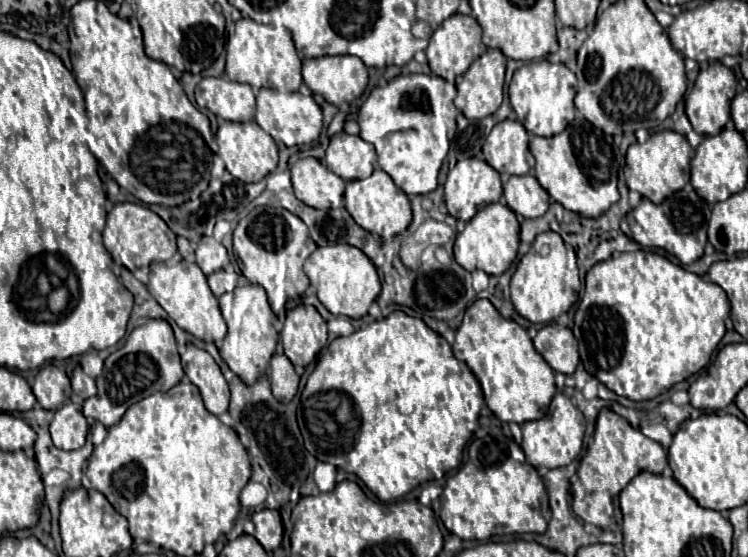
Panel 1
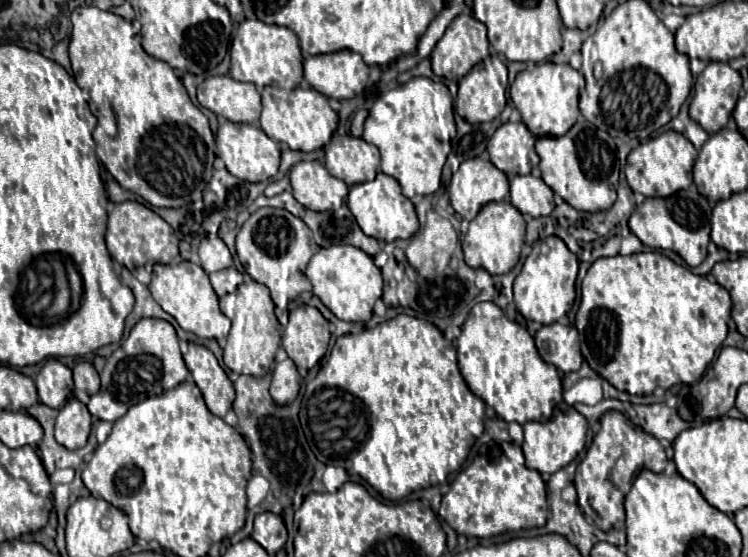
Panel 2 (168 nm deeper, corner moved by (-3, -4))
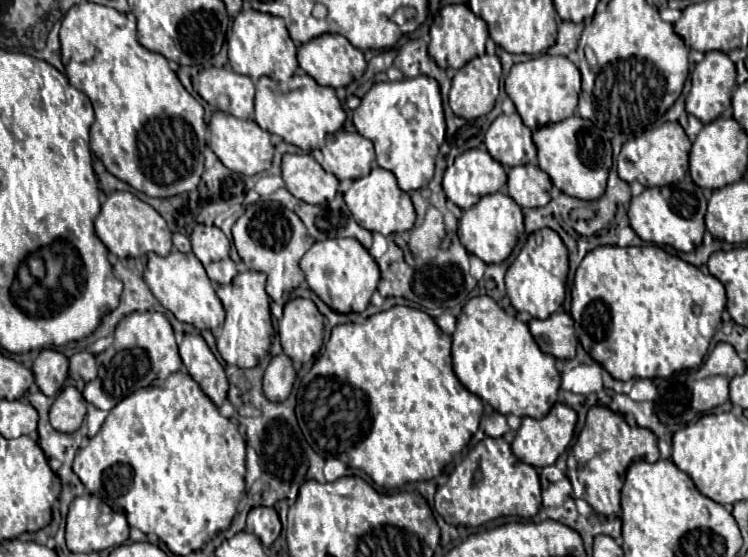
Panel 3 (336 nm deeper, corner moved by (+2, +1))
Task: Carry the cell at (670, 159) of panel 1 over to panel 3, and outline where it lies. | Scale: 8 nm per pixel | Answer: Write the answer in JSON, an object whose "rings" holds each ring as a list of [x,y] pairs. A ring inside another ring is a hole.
{"rings":[[[664,123],[656,129],[642,133],[640,137],[624,143],[618,155],[618,175],[626,183],[638,181],[644,187],[664,187],[670,183],[678,183],[688,173],[688,157],[690,157],[692,143],[686,137],[680,123]]]}

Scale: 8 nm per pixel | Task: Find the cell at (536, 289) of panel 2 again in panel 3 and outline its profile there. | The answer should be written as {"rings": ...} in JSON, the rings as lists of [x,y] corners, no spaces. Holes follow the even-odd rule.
{"rings":[[[534,231],[522,247],[516,261],[506,271],[506,291],[516,311],[526,311],[536,319],[546,319],[556,313],[566,297],[568,275],[568,249],[556,231]]]}

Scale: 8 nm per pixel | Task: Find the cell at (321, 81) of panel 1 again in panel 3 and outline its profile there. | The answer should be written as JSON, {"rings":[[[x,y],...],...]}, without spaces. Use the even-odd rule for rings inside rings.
{"rings":[[[334,33],[320,35],[320,37],[300,45],[298,47],[298,63],[310,77],[314,77],[316,83],[320,83],[324,87],[332,87],[332,89],[346,87],[352,79],[360,79],[362,73],[366,71],[366,59],[364,59],[362,51],[352,47],[346,37],[334,35]]]}

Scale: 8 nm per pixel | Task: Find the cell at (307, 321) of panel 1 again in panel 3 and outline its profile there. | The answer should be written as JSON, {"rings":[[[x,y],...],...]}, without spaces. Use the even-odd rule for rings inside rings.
{"rings":[[[290,299],[284,305],[284,317],[278,323],[278,335],[284,353],[296,365],[304,365],[322,347],[324,315],[310,299]]]}

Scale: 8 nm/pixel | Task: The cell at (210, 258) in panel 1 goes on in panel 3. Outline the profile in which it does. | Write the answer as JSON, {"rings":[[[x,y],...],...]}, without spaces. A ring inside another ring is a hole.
{"rings":[[[196,225],[192,235],[192,251],[194,255],[202,261],[202,265],[210,265],[214,261],[222,261],[228,259],[228,251],[230,251],[230,243],[226,239],[226,235],[218,229],[218,227],[206,227],[206,225]]]}

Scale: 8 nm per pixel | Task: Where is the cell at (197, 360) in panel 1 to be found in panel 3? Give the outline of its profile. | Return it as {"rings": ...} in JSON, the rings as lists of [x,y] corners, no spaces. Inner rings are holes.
{"rings":[[[186,335],[180,345],[180,357],[192,379],[212,399],[212,403],[220,407],[228,393],[228,379],[224,367],[208,349],[202,335]]]}

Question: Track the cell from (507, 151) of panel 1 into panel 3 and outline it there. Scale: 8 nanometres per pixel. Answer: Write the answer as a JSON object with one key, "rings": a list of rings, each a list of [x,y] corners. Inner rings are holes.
{"rings":[[[518,113],[498,115],[484,139],[488,153],[502,165],[516,167],[536,163],[536,147],[530,129],[522,123]]]}

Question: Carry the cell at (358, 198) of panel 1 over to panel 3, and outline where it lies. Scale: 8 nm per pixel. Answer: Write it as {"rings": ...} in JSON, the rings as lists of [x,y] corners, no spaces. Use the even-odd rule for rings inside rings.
{"rings":[[[374,167],[370,171],[370,175],[366,175],[362,179],[356,179],[352,183],[352,187],[344,193],[344,201],[350,209],[350,213],[354,215],[356,223],[360,223],[368,231],[382,233],[384,237],[388,237],[392,233],[408,231],[408,229],[412,229],[412,225],[416,221],[416,213],[414,213],[410,195],[400,191],[400,187],[396,183],[396,177],[382,167]]]}

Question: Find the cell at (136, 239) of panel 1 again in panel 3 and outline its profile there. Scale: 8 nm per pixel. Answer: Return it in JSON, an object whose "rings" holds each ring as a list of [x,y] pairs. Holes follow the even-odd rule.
{"rings":[[[114,191],[108,195],[100,215],[94,221],[94,231],[96,237],[108,247],[108,251],[114,253],[118,259],[142,257],[146,253],[164,257],[172,251],[172,231],[168,231],[168,225],[164,223],[160,213],[130,191]]]}

